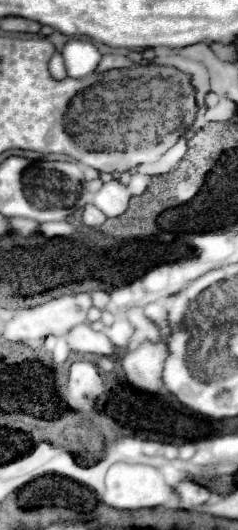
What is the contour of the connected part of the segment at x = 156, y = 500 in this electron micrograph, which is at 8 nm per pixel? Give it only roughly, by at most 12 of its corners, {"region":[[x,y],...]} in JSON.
{"region":[[113,464],[101,502],[119,510],[179,508],[151,466]]}

